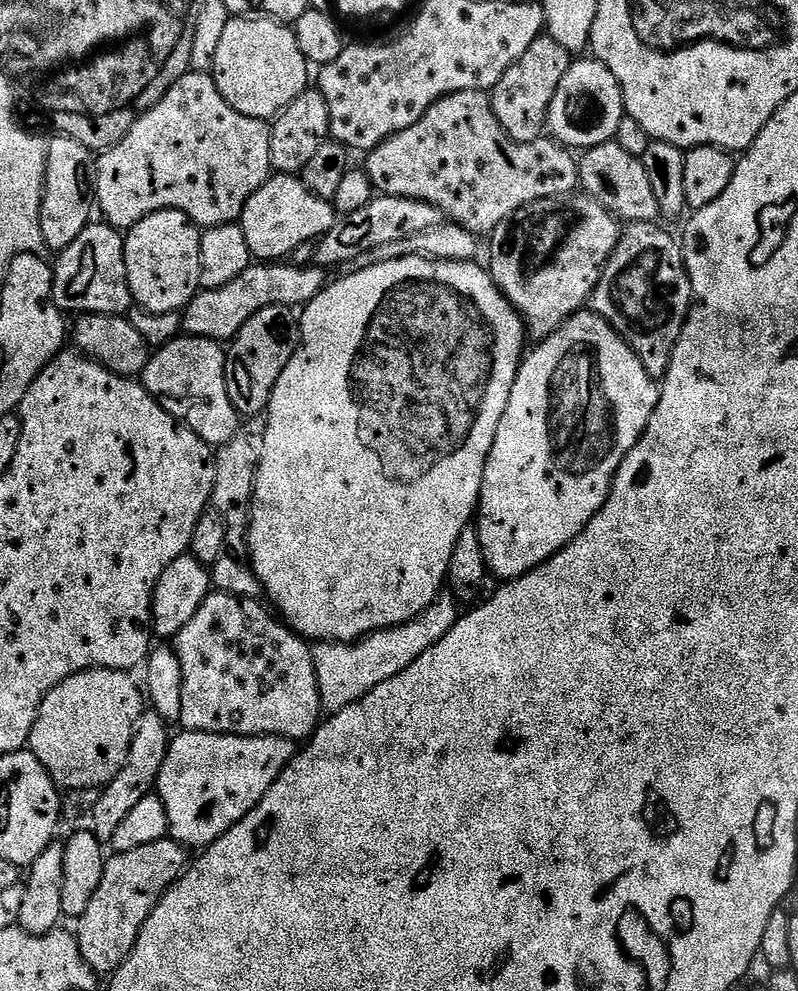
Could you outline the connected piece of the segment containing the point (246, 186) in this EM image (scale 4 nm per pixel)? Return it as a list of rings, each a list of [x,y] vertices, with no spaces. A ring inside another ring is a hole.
[[[189,70],[182,78],[178,78],[178,82],[174,82],[174,86],[170,86],[168,93],[153,108],[149,108],[147,112],[141,112],[137,116],[136,121],[130,126],[126,138],[122,138],[122,142],[118,142],[114,147],[99,153],[98,159],[94,164],[94,200],[98,205],[99,215],[101,212],[104,215],[101,217],[117,230],[132,228],[138,222],[142,222],[142,218],[167,208],[173,208],[182,214],[186,214],[196,225],[204,230],[217,228],[223,224],[237,223],[248,199],[268,181],[269,176],[273,175],[274,169],[270,158],[271,137],[272,129],[269,121],[250,118],[246,114],[234,110],[228,105],[226,98],[222,98],[215,80],[212,79],[209,73]]]

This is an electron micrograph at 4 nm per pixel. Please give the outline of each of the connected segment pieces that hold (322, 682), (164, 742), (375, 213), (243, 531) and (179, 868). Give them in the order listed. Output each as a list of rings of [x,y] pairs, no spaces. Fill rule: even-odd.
[[[451,594],[437,596],[435,602],[415,620],[405,624],[396,624],[392,628],[383,628],[354,640],[351,644],[335,642],[316,642],[311,645],[314,658],[314,670],[318,678],[320,707],[325,713],[340,712],[346,706],[358,702],[374,686],[382,686],[394,674],[402,674],[410,662],[414,662],[430,646],[434,646],[456,624],[458,619],[458,601]]]
[[[151,710],[145,711],[140,721],[136,723],[134,738],[130,742],[130,750],[126,758],[126,766],[122,766],[122,770],[118,770],[116,777],[100,789],[98,806],[94,806],[90,817],[91,831],[96,833],[101,842],[112,841],[114,830],[118,830],[118,825],[122,822],[122,818],[126,818],[126,814],[130,814],[130,809],[137,802],[142,802],[142,798],[153,795],[156,780],[162,770],[162,762],[168,753],[170,743],[168,728],[166,721]]]
[[[377,195],[361,209],[348,215],[341,215],[328,233],[320,237],[316,248],[315,263],[320,266],[328,264],[348,264],[375,248],[394,246],[402,238],[414,238],[414,234],[426,234],[434,226],[445,223],[446,217],[434,206],[410,198]]]
[[[248,418],[230,438],[230,442],[219,445],[215,453],[216,477],[212,491],[211,507],[222,518],[226,526],[226,549],[229,553],[247,553],[248,527],[252,521],[252,495],[256,485],[258,466],[262,462],[262,446],[266,438],[267,419]]]
[[[165,838],[138,846],[138,850],[126,850],[109,855],[104,861],[102,882],[98,891],[90,898],[86,914],[75,921],[74,935],[82,950],[82,958],[98,974],[111,974],[120,967],[122,961],[134,950],[138,934],[150,918],[154,906],[169,888],[180,879],[190,856],[185,845],[176,840]],[[185,852],[185,853],[184,853]]]

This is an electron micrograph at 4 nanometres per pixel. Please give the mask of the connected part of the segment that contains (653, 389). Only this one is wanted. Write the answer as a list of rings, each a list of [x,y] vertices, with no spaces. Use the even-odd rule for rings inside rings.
[[[581,310],[568,319],[554,334],[550,334],[546,339],[539,341],[536,349],[533,350],[523,359],[518,374],[514,378],[514,386],[510,390],[510,402],[506,402],[506,414],[502,414],[502,422],[498,422],[498,430],[494,434],[494,446],[490,450],[488,455],[488,461],[486,462],[486,470],[484,471],[484,477],[482,478],[482,490],[480,491],[480,502],[478,505],[478,511],[474,517],[474,527],[478,534],[478,542],[482,542],[482,554],[484,555],[484,561],[488,567],[489,573],[494,577],[497,576],[497,581],[511,582],[517,580],[520,576],[525,576],[530,570],[537,568],[539,564],[545,564],[548,559],[554,554],[561,552],[566,545],[575,538],[578,533],[584,529],[596,517],[598,510],[602,510],[602,506],[606,502],[608,492],[612,488],[612,480],[616,476],[616,472],[620,468],[620,463],[626,458],[626,454],[631,450],[638,442],[638,438],[646,430],[646,426],[650,422],[650,414],[654,414],[654,410],[658,406],[660,401],[660,384],[650,374],[646,374],[646,366],[642,366],[642,362],[638,358],[638,354],[634,354],[634,350],[628,345],[627,340],[623,340],[620,335],[615,332],[614,329],[609,326],[604,319],[596,315],[591,310]]]

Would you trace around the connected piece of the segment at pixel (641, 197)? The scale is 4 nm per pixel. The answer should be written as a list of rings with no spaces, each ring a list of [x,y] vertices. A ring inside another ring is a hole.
[[[620,142],[599,144],[587,149],[579,157],[578,167],[580,169],[578,184],[583,195],[597,200],[617,220],[646,224],[660,216],[658,200],[654,198],[654,189],[650,186],[650,178],[646,178],[646,170],[639,155],[635,151],[627,152]]]

